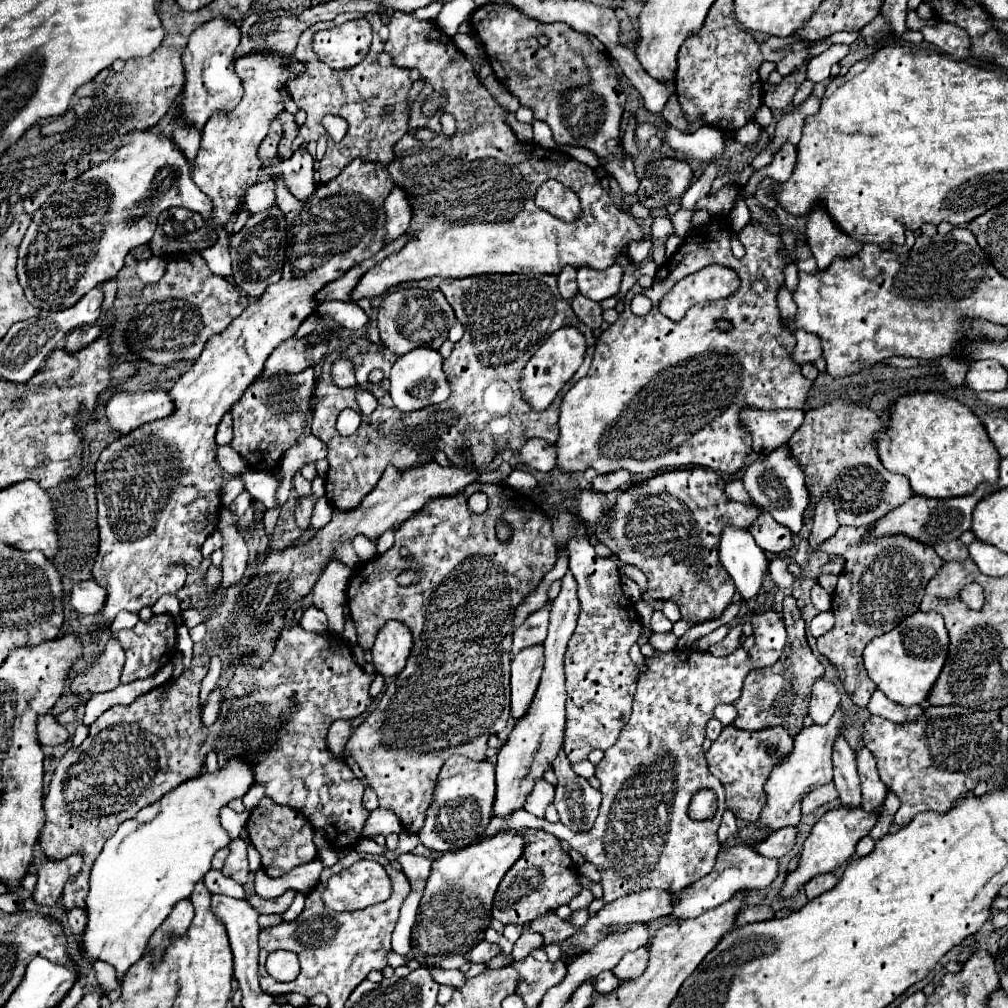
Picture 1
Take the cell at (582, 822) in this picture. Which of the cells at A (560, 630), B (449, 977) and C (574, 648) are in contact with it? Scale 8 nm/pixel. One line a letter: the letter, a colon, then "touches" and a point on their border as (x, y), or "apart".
A: touches (554, 757)
B: apart
C: touches (566, 755)

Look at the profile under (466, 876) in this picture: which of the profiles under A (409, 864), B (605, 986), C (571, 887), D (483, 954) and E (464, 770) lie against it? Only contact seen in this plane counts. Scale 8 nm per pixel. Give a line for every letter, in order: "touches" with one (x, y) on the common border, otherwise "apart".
A: touches (430, 870)
B: apart
C: touches (506, 872)
D: touches (474, 946)
E: touches (461, 848)

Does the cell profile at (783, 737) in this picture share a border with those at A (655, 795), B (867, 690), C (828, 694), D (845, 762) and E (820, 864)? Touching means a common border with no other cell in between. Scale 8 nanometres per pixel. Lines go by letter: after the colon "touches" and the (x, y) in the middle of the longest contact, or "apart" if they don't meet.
A: touches (718, 780)
B: apart
C: apart
D: apart
E: apart

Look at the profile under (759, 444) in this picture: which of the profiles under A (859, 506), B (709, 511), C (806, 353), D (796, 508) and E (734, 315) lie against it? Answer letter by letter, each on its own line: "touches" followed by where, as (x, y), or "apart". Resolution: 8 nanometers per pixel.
A: touches (797, 428)
B: apart
C: apart
D: touches (774, 450)
E: touches (764, 410)

